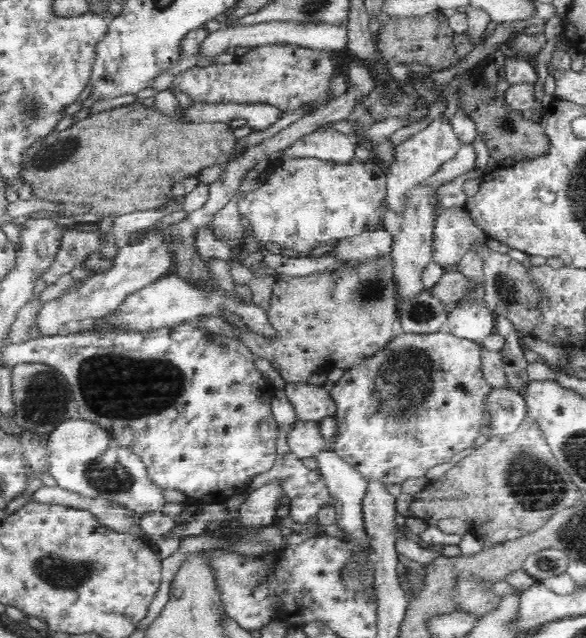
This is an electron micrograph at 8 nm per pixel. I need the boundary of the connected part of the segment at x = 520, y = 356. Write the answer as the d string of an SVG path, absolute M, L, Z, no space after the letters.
M496 315L495 320L498 322L497 333L505 337L504 347L499 352L504 364L506 384L510 389L520 392L525 399L530 377L526 372L528 363L524 358L523 346L518 339L515 327L508 318Z

